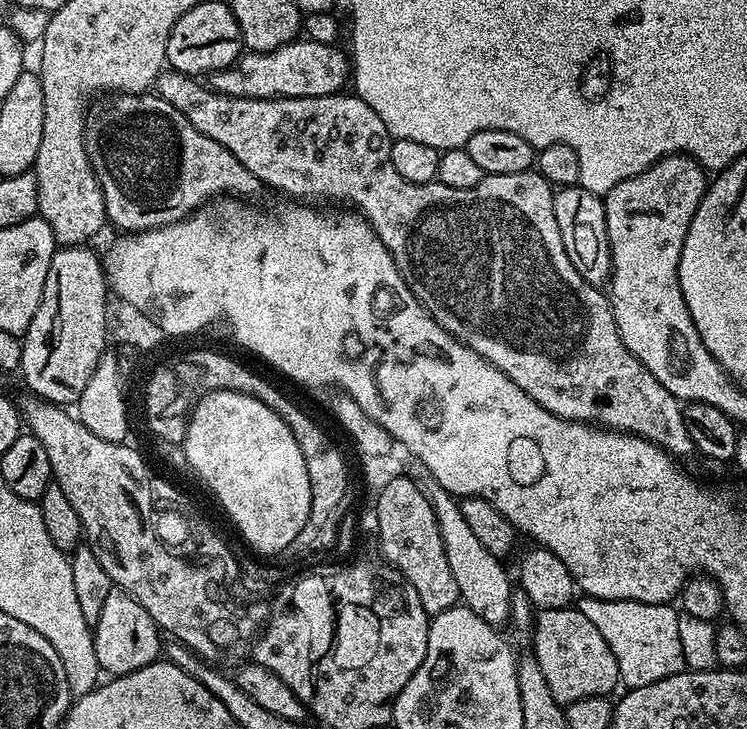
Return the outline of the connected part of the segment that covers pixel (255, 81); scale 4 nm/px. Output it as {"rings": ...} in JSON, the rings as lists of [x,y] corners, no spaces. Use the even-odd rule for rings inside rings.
{"rings":[[[297,38],[268,52],[243,53],[228,68],[211,73],[209,87],[232,97],[326,97],[337,95],[350,78],[350,60],[337,45]]]}

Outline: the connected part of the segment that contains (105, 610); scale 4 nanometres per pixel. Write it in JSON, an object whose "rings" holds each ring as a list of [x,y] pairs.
{"rings":[[[113,590],[110,594],[110,598],[106,598],[105,604],[102,606],[102,614],[98,614],[98,622],[94,625],[94,631],[92,633],[94,638],[94,650],[98,654],[98,662],[101,669],[105,673],[111,674],[113,677],[125,676],[130,674],[134,670],[139,668],[145,668],[148,664],[157,663],[159,654],[162,652],[162,644],[160,648],[160,639],[162,639],[162,633],[159,628],[156,627],[154,618],[150,618],[150,614],[146,614],[146,610],[142,610],[142,606],[134,598],[130,598],[126,593]]]}

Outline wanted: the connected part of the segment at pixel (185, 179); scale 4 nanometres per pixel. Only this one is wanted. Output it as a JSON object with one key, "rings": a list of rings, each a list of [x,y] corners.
{"rings":[[[116,94],[105,100],[108,101],[101,108],[93,107],[87,117],[84,125],[84,149],[90,158],[90,166],[98,178],[100,189],[104,195],[104,205],[108,215],[107,223],[109,225],[117,224],[121,228],[119,230],[121,233],[145,232],[151,228],[161,228],[179,220],[186,220],[197,208],[205,207],[209,202],[212,202],[210,200],[215,196],[222,195],[223,192],[228,196],[252,196],[256,191],[261,191],[260,180],[254,178],[254,174],[250,174],[250,170],[246,170],[246,166],[242,166],[242,162],[238,162],[238,158],[234,158],[234,154],[230,154],[230,150],[218,146],[218,142],[214,142],[214,138],[206,138],[206,134],[202,134],[202,130],[193,126],[181,112],[174,110],[174,106],[170,102],[166,102],[160,96],[155,94]]]}

